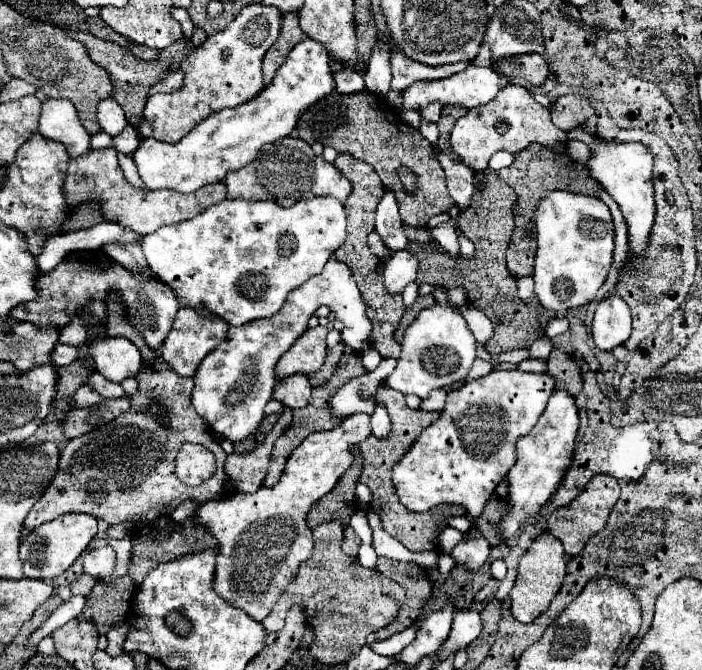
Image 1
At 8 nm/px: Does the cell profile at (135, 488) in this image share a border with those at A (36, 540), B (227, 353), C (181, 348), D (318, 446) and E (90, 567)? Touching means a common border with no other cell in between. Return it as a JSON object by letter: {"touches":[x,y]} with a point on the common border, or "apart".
{"A":{"touches":[62,515]},"B":{"touches":[197,412]},"C":{"touches":[183,376]},"D":{"touches":[212,499]},"E":"apart"}

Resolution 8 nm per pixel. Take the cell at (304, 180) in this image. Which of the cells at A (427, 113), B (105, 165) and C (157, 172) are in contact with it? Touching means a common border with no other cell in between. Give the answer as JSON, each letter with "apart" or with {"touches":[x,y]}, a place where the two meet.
{"A":"apart","B":{"touches":[226,189]},"C":{"touches":[256,155]}}

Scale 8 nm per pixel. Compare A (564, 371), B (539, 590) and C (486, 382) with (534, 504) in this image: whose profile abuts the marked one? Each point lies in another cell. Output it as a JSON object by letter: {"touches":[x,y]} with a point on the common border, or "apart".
{"A":{"touches":[565,391]},"B":"apart","C":{"touches":[527,434]}}

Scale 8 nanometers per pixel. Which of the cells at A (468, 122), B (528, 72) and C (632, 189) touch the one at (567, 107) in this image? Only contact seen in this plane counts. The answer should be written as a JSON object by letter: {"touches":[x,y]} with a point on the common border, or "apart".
{"A":{"touches":[557,126]},"B":"apart","C":{"touches":[574,127]}}

